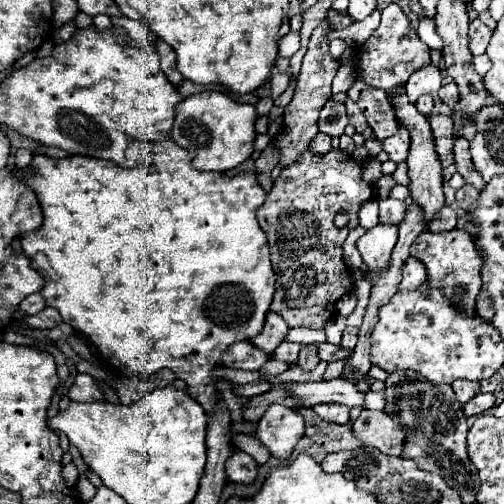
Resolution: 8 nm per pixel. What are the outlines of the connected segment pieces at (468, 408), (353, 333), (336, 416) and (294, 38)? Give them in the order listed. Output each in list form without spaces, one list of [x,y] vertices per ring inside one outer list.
[[[477,394],[473,400],[469,400],[465,406],[463,406],[463,414],[465,416],[475,416],[475,414],[481,414],[489,408],[495,406],[495,396],[493,394]]]
[[[349,326],[349,328],[345,328],[345,332],[343,332],[343,338],[341,338],[341,346],[343,348],[355,348],[355,344],[357,344],[357,332],[359,332],[359,328],[355,328],[355,326]]]
[[[317,404],[313,406],[313,412],[327,422],[349,424],[349,408],[345,408],[343,404]]]
[[[289,32],[287,36],[283,36],[279,40],[279,56],[291,58],[297,50],[299,50],[299,34],[297,32]]]

